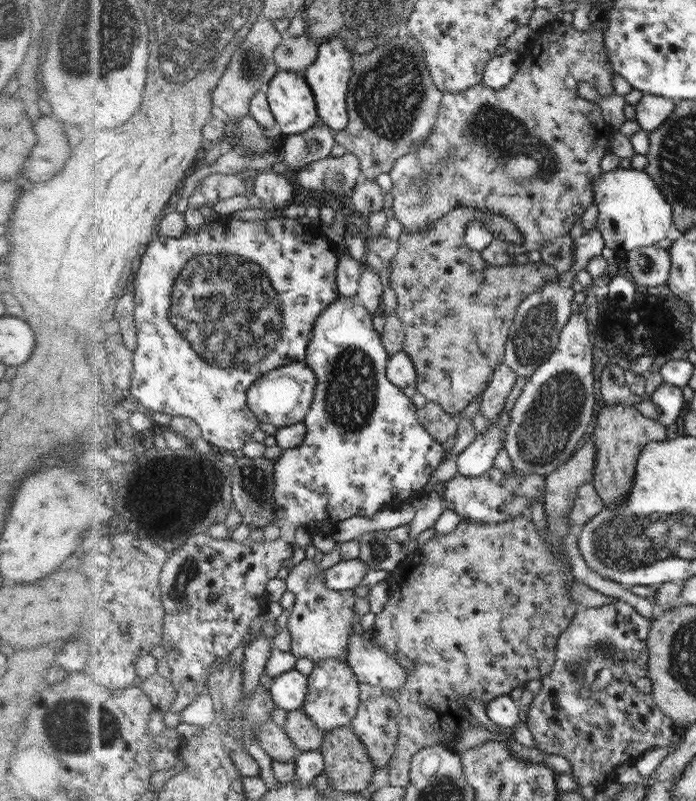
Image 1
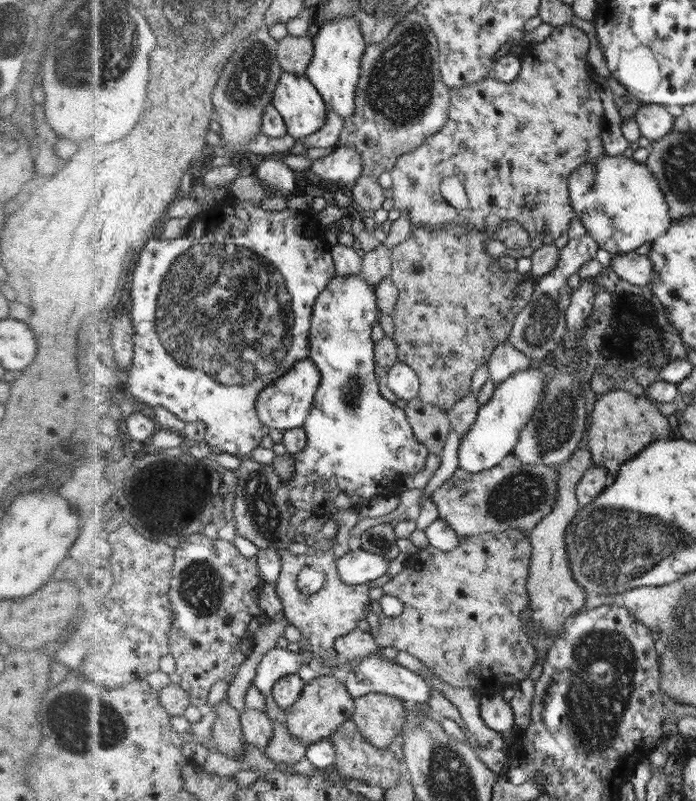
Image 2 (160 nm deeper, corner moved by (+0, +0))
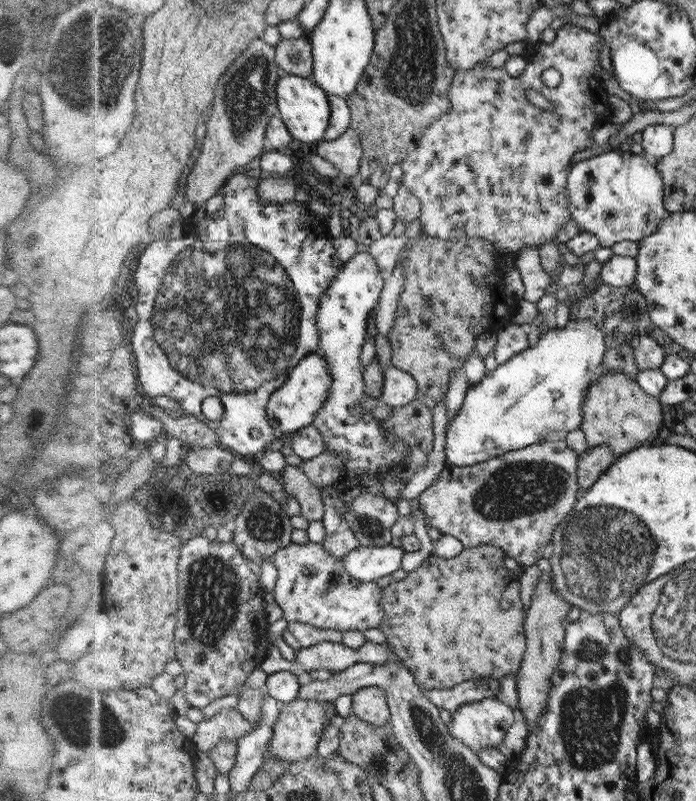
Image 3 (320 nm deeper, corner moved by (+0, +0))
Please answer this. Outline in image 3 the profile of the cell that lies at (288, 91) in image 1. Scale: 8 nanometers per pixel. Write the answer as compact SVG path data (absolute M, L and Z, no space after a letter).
M290 74L279 82L278 95L280 114L298 141L308 145L317 145L324 140L333 118L333 104L329 94L316 80Z

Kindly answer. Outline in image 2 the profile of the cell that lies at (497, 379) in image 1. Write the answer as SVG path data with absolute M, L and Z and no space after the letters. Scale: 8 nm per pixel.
M508 341L495 348L488 360L489 376L492 377L495 386L502 384L513 372L528 367L531 367L531 360Z

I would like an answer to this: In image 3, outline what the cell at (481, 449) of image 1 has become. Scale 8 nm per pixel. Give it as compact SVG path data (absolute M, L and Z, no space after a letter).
M592 320L568 321L564 328L545 332L538 344L516 354L511 360L499 364L495 371L487 372L480 384L467 387L465 402L458 410L456 420L446 428L444 452L451 465L467 467L540 443L546 435L582 429L584 400L589 384L602 375L606 345L604 331Z

